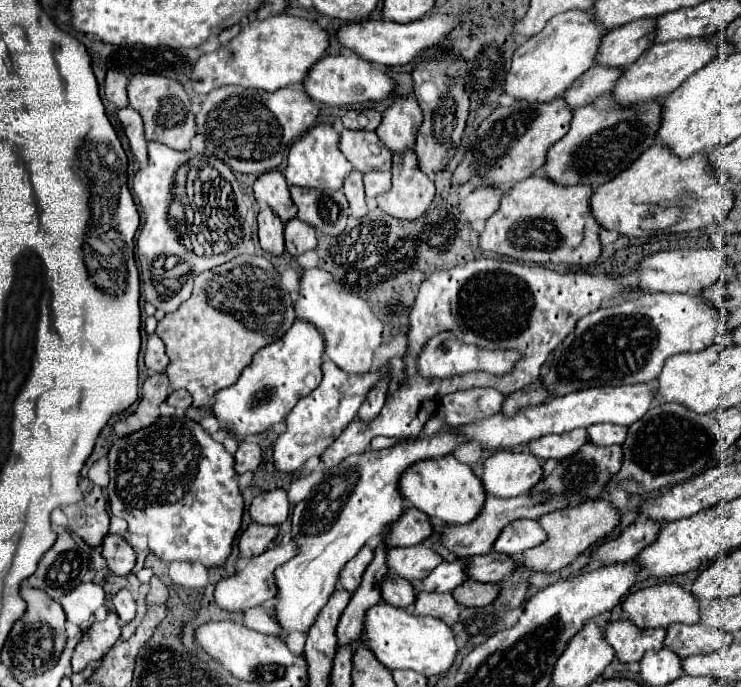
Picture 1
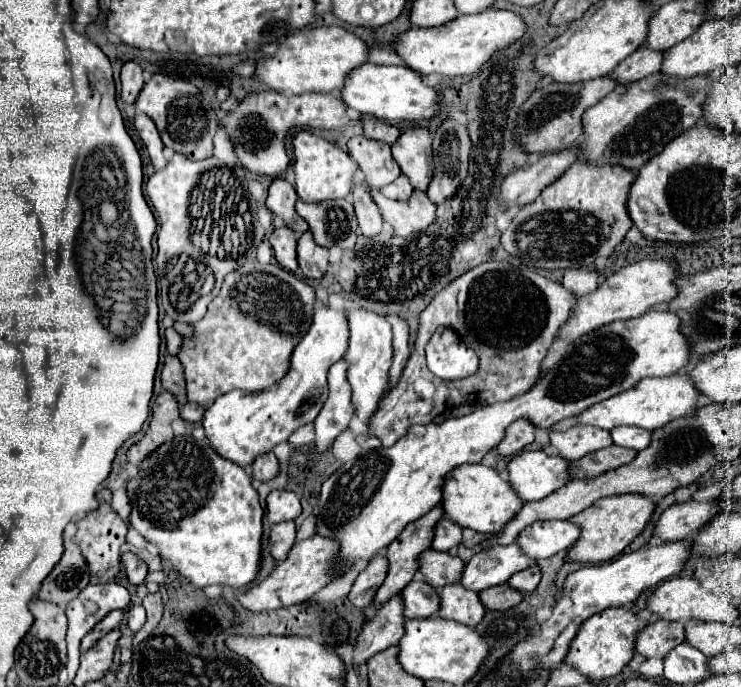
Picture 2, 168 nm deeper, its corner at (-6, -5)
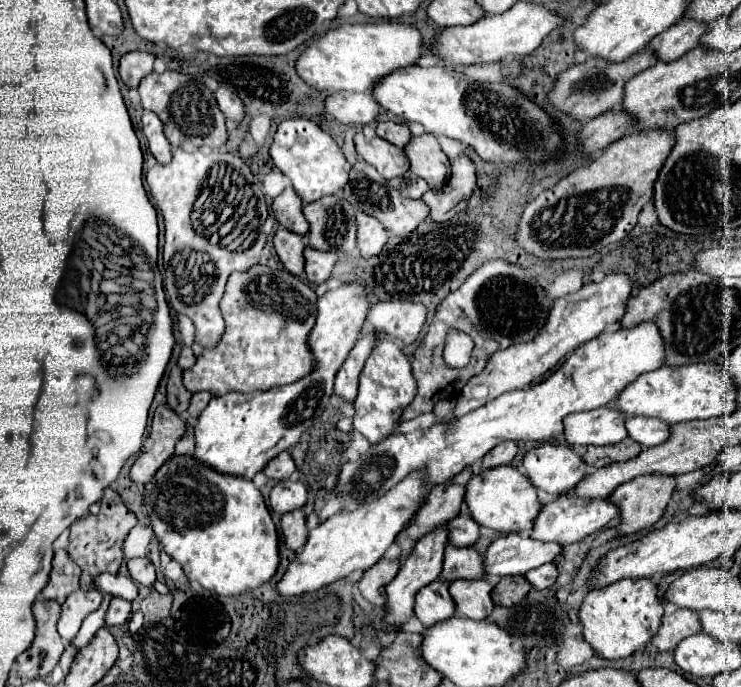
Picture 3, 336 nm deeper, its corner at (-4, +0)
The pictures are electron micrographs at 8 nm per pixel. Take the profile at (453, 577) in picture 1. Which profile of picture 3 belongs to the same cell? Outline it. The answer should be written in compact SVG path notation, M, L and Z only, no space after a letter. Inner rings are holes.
M507 534L489 544L483 560L485 576L517 576L541 564L553 562L561 552L559 544L539 542L521 534Z

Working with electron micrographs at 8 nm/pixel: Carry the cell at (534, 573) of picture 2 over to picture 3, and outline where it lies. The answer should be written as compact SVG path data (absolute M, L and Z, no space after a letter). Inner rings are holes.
M553 562L551 564L543 564L543 566L535 568L535 570L531 570L529 574L525 574L525 578L537 590L549 588L555 582L555 578L557 578L557 566Z

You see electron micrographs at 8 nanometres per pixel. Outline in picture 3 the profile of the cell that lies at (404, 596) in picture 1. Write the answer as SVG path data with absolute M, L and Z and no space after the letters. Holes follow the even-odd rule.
M435 580L423 586L415 596L415 616L423 626L433 626L435 622L447 620L455 614L455 604L451 596L447 596L447 582Z

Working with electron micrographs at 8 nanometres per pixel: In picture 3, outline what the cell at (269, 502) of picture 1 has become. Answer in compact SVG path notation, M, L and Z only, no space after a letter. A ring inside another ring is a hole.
M281 480L273 486L269 494L271 510L277 514L287 514L295 508L301 508L307 500L307 488L299 480Z

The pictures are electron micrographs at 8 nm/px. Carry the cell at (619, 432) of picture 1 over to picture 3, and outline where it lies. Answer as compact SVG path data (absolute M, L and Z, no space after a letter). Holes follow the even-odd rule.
M627 416L625 418L625 430L627 434L639 442L643 448L661 444L669 436L669 424L659 422L657 418L639 418L639 416Z

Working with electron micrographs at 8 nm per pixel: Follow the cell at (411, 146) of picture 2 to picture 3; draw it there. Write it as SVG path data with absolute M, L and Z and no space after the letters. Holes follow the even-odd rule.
M433 134L413 136L403 150L411 162L409 170L421 176L431 188L447 182L449 158L441 152L441 146Z

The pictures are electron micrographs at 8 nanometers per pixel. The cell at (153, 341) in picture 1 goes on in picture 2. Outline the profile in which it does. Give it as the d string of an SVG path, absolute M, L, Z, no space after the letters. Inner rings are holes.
M171 355L165 357L165 365L163 365L163 371L161 371L161 383L163 383L165 391L173 393L179 407L183 407L187 403L183 365L181 365L181 361L177 357L171 357Z

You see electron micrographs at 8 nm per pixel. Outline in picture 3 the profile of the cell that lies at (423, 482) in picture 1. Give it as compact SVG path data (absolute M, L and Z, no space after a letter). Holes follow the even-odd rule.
M497 466L473 474L465 486L465 504L479 526L487 526L497 532L529 532L535 514L541 510L535 488L527 476L513 466Z

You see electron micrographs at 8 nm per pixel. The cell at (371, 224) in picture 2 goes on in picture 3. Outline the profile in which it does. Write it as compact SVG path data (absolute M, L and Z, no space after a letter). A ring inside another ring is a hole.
M357 212L357 244L361 248L363 258L371 258L379 254L383 244L387 242L387 230L369 214Z

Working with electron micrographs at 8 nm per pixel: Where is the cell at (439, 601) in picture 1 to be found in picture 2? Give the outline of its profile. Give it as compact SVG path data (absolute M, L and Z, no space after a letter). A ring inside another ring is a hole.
M453 583L443 587L439 595L441 595L439 615L443 619L453 619L469 627L475 627L477 623L481 623L485 615L485 607L479 601L479 591L469 591L461 587L461 583Z

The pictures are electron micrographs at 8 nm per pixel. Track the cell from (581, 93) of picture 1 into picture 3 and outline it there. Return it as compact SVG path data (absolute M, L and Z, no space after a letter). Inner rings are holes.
M679 20L665 32L657 34L645 50L651 50L659 62L673 62L681 58L685 52L699 46L699 36L707 32L707 24L699 24L695 20Z

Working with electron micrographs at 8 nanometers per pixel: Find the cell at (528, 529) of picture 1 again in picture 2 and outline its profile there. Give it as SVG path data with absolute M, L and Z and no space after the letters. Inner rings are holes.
M537 521L521 531L517 543L533 559L547 559L575 545L579 531L571 521Z

